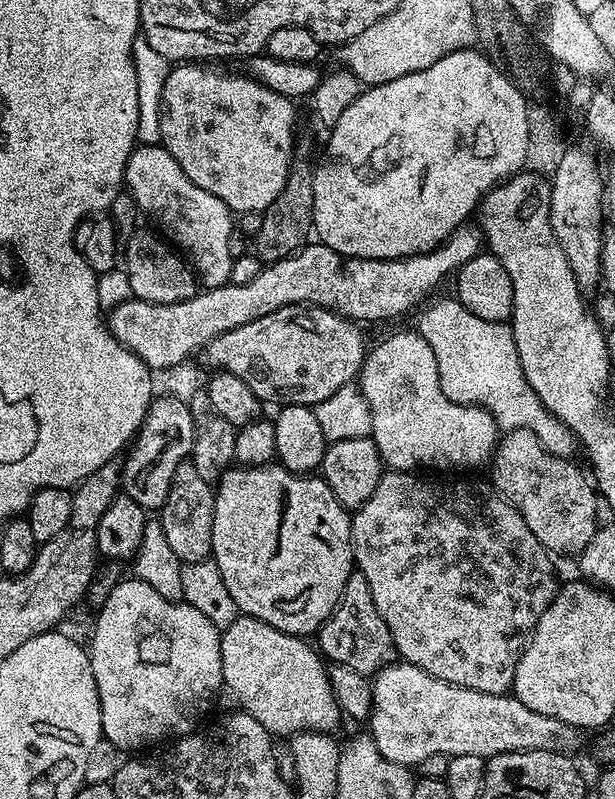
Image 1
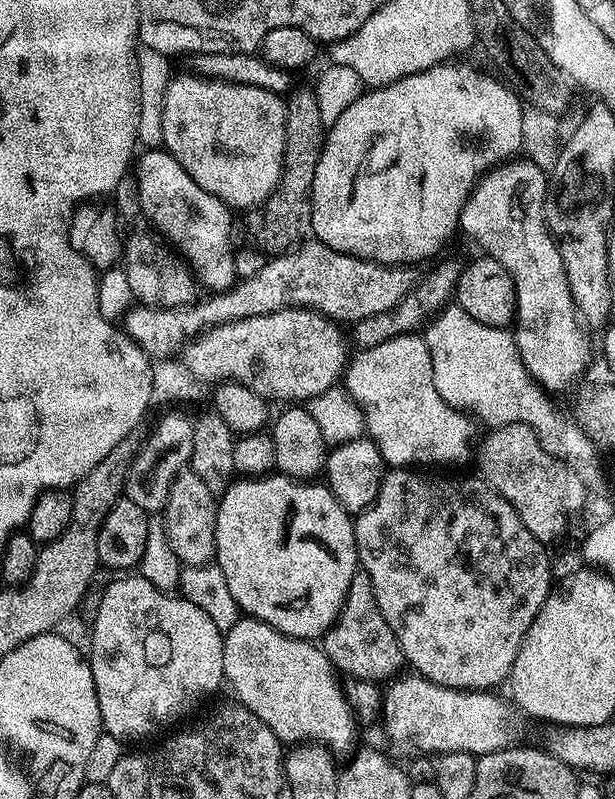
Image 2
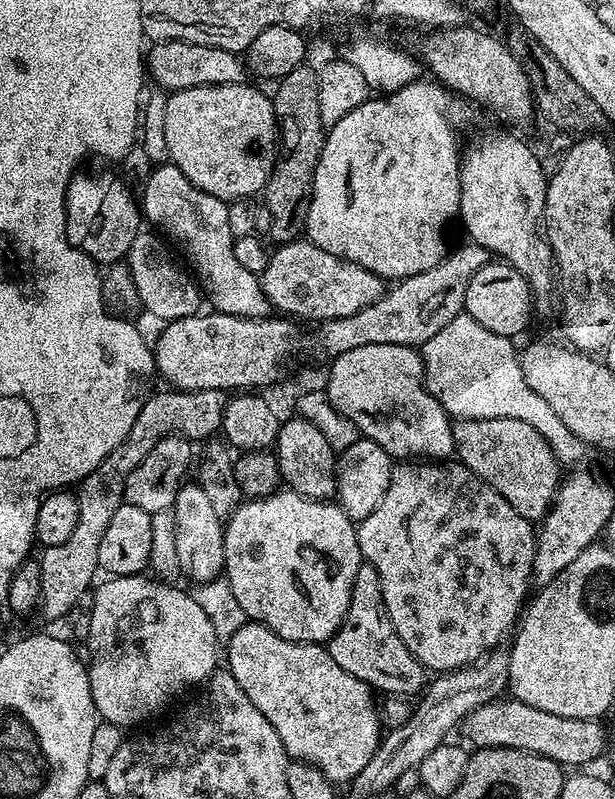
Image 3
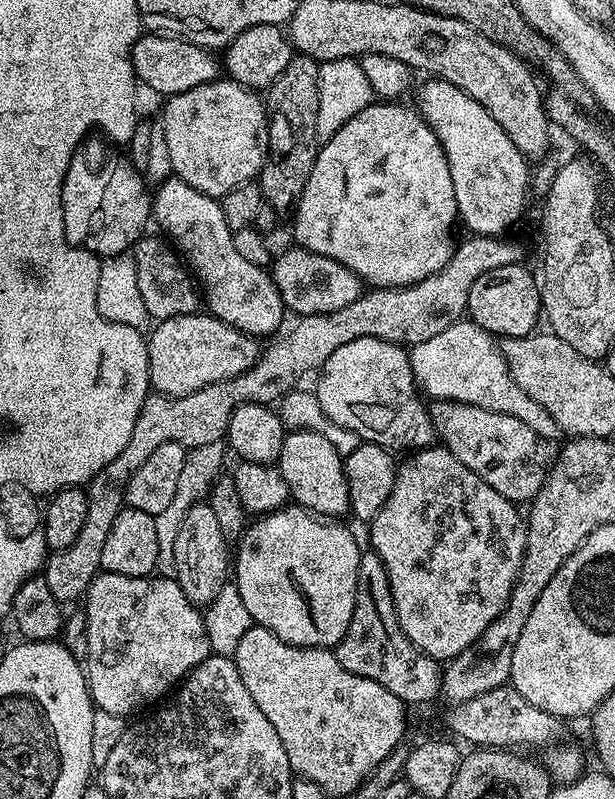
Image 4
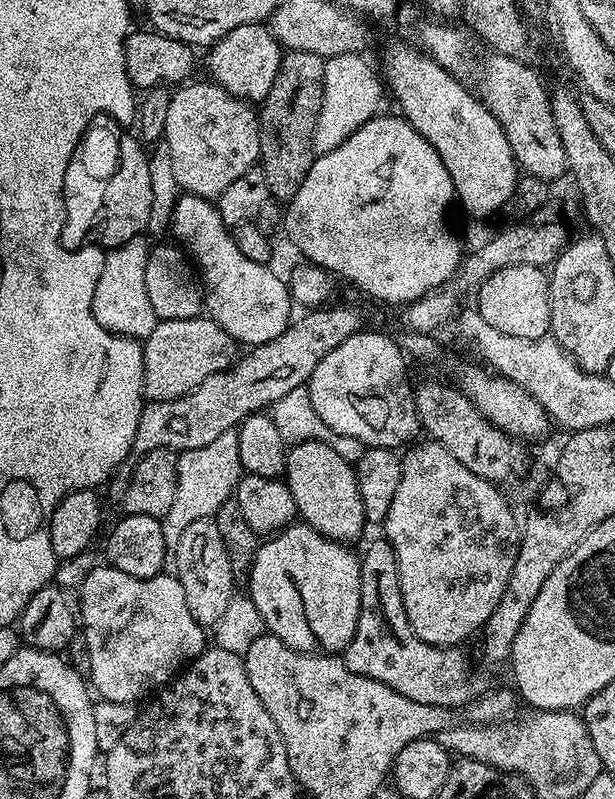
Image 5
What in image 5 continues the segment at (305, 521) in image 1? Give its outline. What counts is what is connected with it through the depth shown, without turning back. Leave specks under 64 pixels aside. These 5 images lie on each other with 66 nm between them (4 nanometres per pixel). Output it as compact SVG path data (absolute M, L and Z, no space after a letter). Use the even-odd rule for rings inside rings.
M293 522L288 527L283 528L263 541L256 549L256 557L252 560L252 568L248 572L246 581L246 595L254 602L258 613L262 614L267 631L286 646L290 646L296 652L310 652L313 654L340 654L343 653L344 647L354 638L354 630L358 626L358 614L360 613L360 556L352 553L347 543L339 540L331 540L318 530L314 530L309 524L303 522Z

